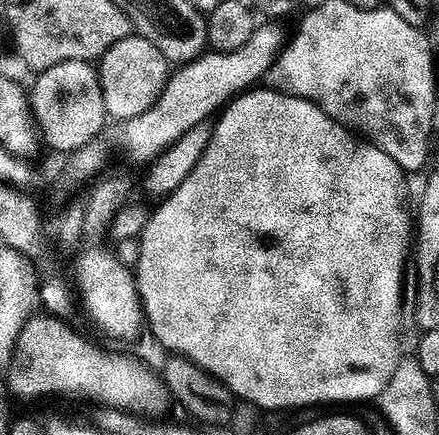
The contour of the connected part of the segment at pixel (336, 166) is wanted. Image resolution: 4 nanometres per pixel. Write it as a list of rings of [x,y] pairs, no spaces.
[[[252,87],[223,106],[211,127],[209,147],[197,167],[185,175],[181,187],[158,202],[139,234],[138,257],[133,266],[143,302],[146,328],[171,355],[188,357],[206,373],[212,373],[240,402],[258,405],[260,410],[322,406],[322,401],[367,401],[378,398],[389,375],[401,359],[399,353],[399,308],[405,304],[403,275],[413,245],[413,217],[407,214],[407,185],[403,168],[385,151],[325,115],[321,107],[270,87]]]

